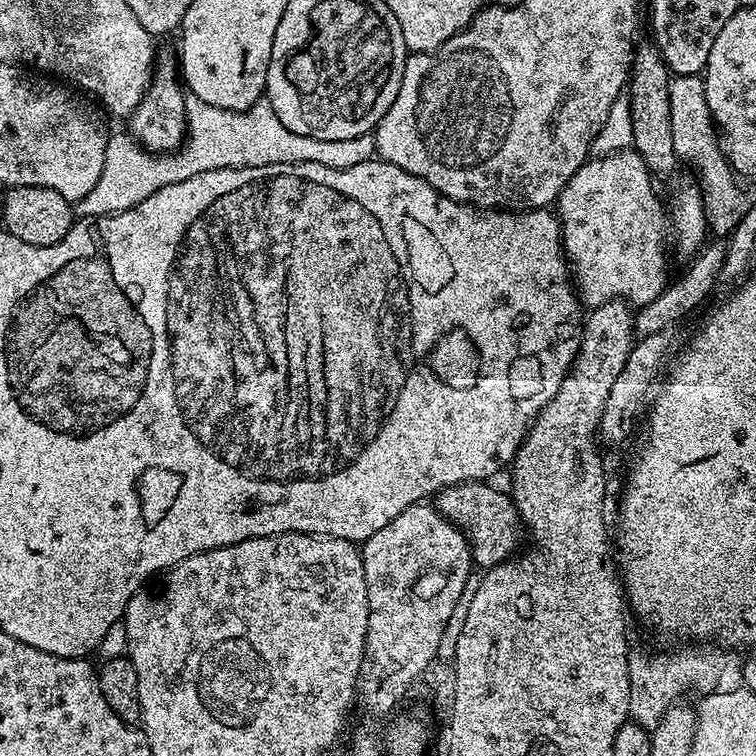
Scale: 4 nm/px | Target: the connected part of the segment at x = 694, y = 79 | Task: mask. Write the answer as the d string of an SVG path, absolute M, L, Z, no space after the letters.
M673 75L668 81L670 86L670 114L672 115L672 133L677 157L681 161L689 160L700 175L698 187L704 197L704 213L708 219L709 229L713 233L727 237L742 222L748 212L750 203L740 193L738 177L732 171L718 139L718 129L710 110L706 106L706 90L700 76Z

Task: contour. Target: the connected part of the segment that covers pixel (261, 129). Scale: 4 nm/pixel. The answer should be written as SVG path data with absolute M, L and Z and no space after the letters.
M188 94L184 97L184 118L186 135L183 144L174 152L157 154L142 147L127 131L113 131L106 146L106 162L102 162L102 174L86 198L75 201L74 212L81 216L109 216L122 210L146 202L150 194L170 186L174 182L186 182L194 174L206 170L223 168L249 168L250 166L270 166L271 164L297 164L298 162L318 162L324 160L322 138L300 140L302 134L286 130L274 114L267 99L261 98L245 112L222 110L202 102L202 98Z

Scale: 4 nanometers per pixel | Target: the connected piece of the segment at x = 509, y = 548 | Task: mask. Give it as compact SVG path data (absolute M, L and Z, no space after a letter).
M467 480L442 489L434 497L434 507L468 537L472 546L473 561L479 567L481 564L481 569L484 570L509 559L521 547L520 536L522 540L520 515L511 495L507 491L495 492L490 485L491 483L479 480Z

